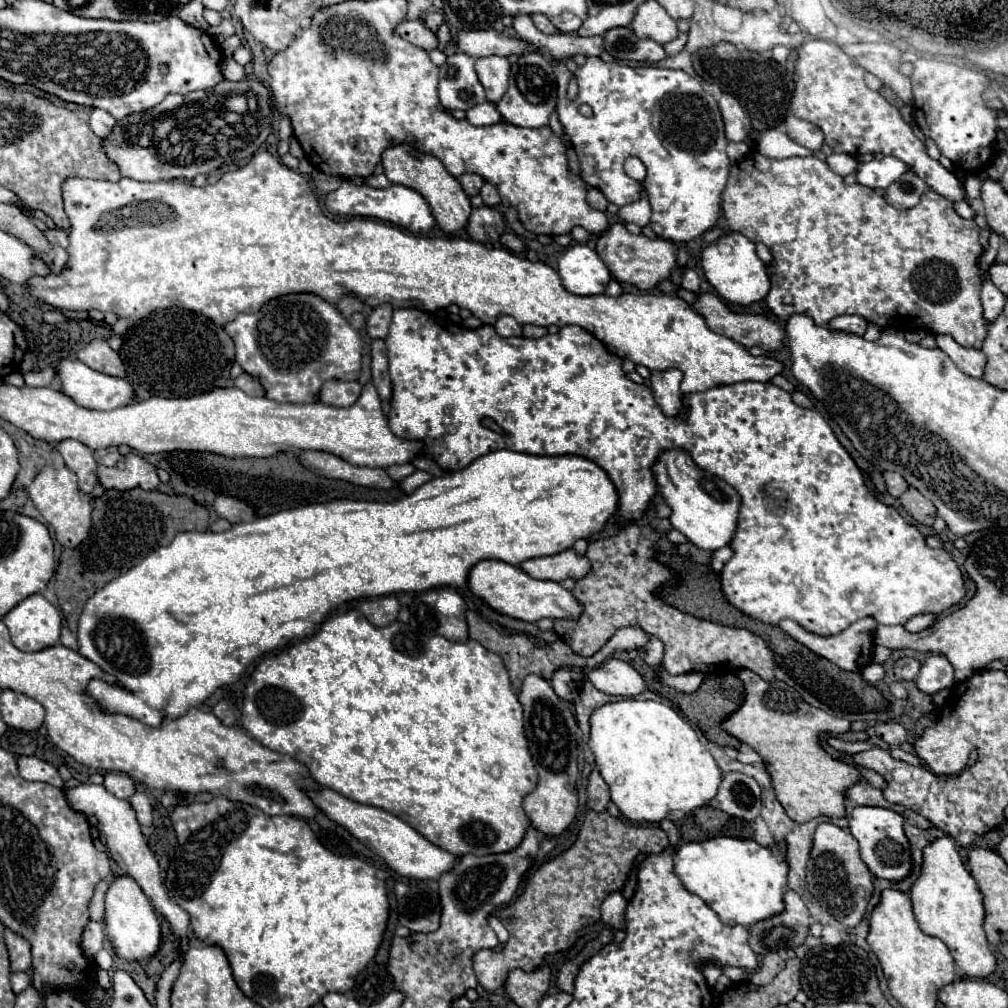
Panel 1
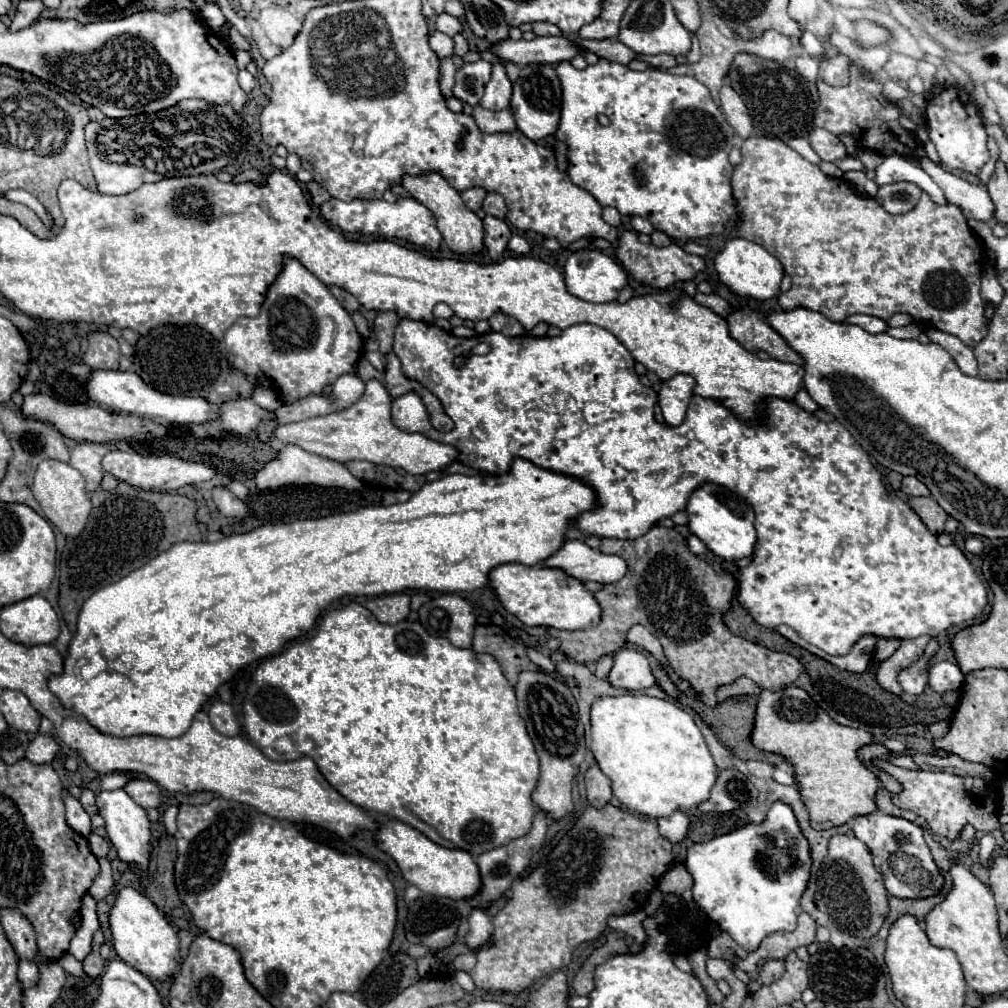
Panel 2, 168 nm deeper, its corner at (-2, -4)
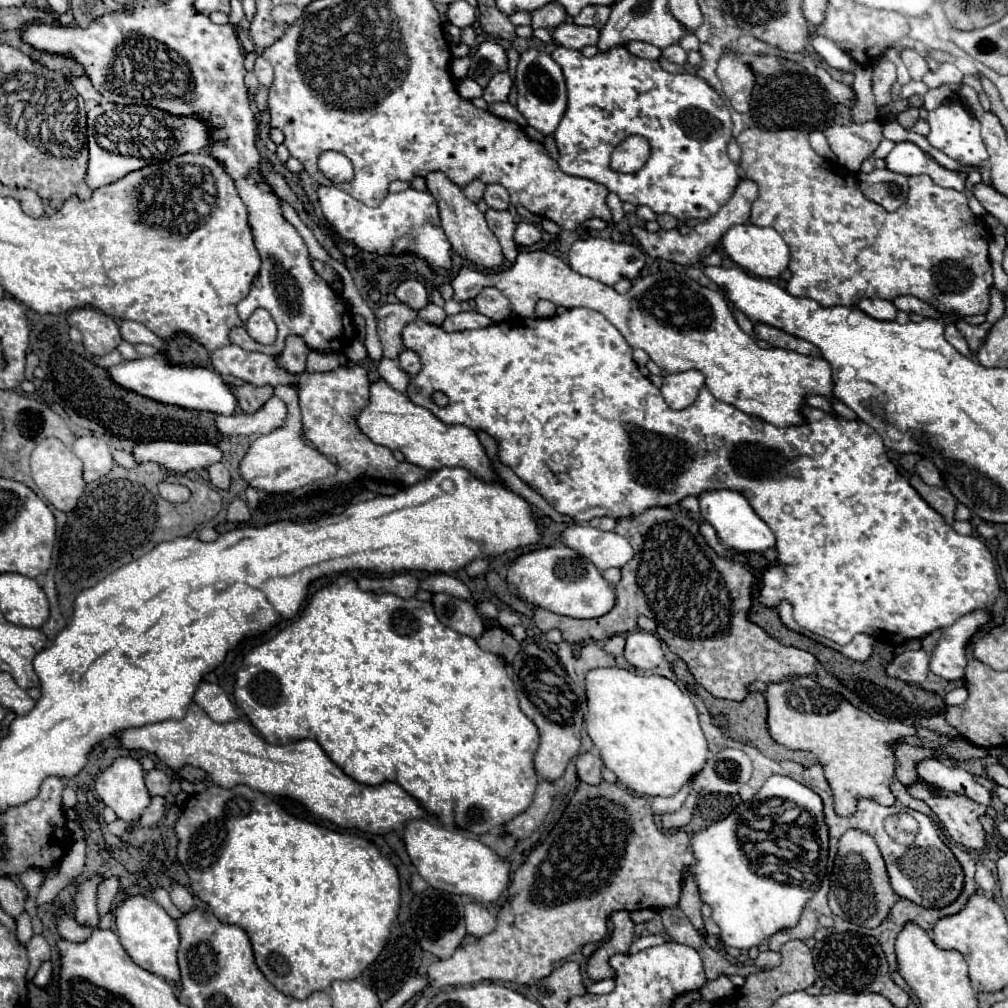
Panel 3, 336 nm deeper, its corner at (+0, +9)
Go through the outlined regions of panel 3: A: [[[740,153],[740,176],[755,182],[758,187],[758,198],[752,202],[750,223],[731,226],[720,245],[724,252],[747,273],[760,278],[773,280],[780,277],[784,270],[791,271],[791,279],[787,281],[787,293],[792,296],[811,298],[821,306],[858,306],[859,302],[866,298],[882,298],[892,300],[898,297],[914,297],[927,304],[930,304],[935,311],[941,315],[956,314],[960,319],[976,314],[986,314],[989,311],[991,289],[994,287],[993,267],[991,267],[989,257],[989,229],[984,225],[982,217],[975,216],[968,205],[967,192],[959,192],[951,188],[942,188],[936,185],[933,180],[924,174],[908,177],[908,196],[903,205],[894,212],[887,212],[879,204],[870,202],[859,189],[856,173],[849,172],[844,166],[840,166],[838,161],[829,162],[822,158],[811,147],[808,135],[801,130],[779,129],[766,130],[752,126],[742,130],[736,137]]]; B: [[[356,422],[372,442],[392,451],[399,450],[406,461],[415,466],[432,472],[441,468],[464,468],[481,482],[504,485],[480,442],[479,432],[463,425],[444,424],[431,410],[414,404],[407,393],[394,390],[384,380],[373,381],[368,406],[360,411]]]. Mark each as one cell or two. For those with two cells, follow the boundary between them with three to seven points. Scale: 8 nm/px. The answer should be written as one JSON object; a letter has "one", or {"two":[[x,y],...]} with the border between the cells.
{"A":{"two":[[749,223],[772,227],[781,236],[788,248],[788,268]]},"B":"one"}

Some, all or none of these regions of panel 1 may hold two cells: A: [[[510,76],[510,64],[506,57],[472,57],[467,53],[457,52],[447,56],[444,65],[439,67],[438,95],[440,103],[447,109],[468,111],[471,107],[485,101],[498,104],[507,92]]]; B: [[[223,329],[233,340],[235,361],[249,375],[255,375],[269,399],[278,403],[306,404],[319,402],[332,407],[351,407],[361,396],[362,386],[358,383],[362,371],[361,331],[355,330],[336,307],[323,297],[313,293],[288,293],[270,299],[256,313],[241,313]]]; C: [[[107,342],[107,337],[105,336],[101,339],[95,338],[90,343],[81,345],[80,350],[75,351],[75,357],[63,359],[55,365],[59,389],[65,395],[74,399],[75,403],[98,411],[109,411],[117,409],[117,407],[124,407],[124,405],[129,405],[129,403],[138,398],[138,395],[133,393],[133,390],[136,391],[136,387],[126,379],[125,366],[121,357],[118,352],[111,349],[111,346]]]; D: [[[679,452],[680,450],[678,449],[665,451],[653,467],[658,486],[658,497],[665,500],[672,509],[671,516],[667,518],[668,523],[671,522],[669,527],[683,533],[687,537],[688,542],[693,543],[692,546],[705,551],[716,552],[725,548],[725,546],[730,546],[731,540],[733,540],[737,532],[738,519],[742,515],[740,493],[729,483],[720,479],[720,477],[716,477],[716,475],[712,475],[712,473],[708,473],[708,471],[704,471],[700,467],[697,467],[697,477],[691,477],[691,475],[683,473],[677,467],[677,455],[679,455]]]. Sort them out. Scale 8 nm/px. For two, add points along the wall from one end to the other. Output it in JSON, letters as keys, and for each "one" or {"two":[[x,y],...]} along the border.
{"A":{"two":[[476,58],[474,69],[487,100]]},"B":{"two":[[357,381],[331,378],[318,389],[315,396],[316,401]]},"C":{"two":[[74,357],[96,370],[125,378]]},"D":"one"}

